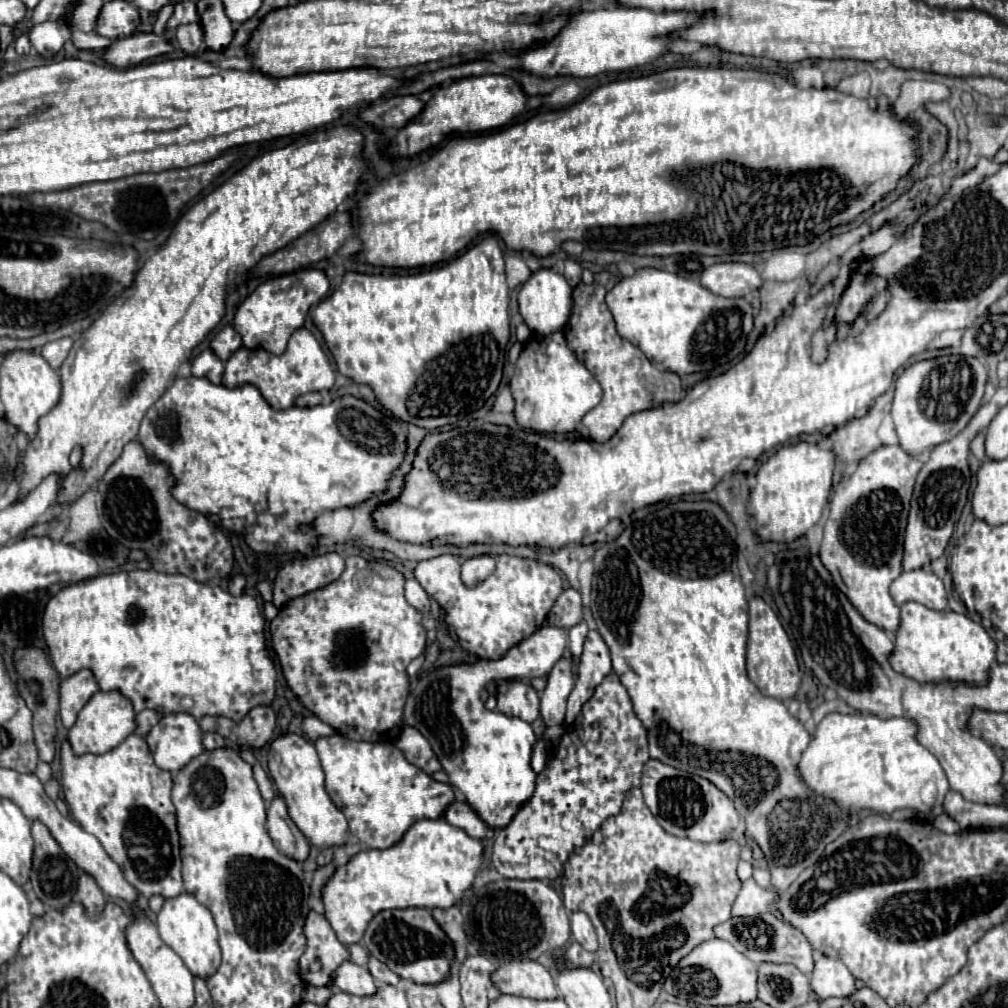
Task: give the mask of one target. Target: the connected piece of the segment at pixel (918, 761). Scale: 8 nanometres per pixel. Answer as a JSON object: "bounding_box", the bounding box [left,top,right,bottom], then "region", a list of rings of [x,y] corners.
{"bounding_box":[797,713,949,815],"region":[[[831,713],[823,717],[811,735],[811,743],[801,755],[797,765],[801,781],[819,797],[835,801],[843,809],[869,809],[875,813],[891,815],[895,809],[917,809],[929,813],[933,807],[943,803],[949,783],[945,771],[941,771],[935,755],[927,751],[915,739],[915,723],[909,719],[881,719],[877,715],[841,715]]]}

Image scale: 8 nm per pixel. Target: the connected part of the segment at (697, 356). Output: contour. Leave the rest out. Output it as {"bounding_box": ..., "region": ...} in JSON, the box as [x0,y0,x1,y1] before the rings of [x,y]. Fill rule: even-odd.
{"bounding_box":[605,267,753,375],"region":[[[653,267],[637,269],[631,277],[619,279],[605,301],[613,313],[617,333],[639,347],[659,371],[677,375],[715,369],[721,363],[721,345],[723,365],[731,363],[743,355],[753,329],[751,303],[743,297],[725,299],[695,281]]]}

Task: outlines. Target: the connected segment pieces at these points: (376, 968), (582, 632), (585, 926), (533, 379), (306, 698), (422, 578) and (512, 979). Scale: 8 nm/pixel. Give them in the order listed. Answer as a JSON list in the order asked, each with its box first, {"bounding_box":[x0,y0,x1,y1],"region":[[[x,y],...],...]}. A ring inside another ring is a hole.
[{"bounding_box":[367,953,401,985],"region":[[[367,953],[367,957],[369,957],[369,959],[367,959],[367,969],[369,969],[369,973],[375,977],[377,983],[381,983],[381,985],[383,985],[383,983],[395,983],[395,985],[397,985],[397,983],[401,981],[393,971],[389,971],[389,969],[387,969],[381,961],[377,961],[371,953]]]},{"bounding_box":[567,621,587,661],"region":[[[581,621],[581,623],[573,625],[567,633],[569,633],[569,653],[571,653],[573,661],[579,661],[579,651],[583,651],[583,639],[587,635],[587,623]]]},{"bounding_box":[571,911,597,951],"region":[[[583,911],[571,913],[571,933],[573,933],[575,941],[579,941],[587,951],[595,951],[597,949],[595,929],[591,925],[591,919]]]},{"bounding_box":[509,333,603,433],"region":[[[563,333],[531,335],[515,363],[515,373],[509,381],[509,387],[515,399],[515,421],[523,429],[533,429],[539,433],[573,431],[583,415],[591,411],[603,395],[599,383],[595,383],[595,377],[567,347]]]},{"bounding_box":[269,555,425,743],"region":[[[353,555],[345,559],[345,571],[339,579],[291,599],[269,623],[273,651],[289,689],[307,711],[347,739],[395,743],[403,729],[405,699],[401,699],[401,693],[409,693],[405,669],[425,649],[423,613],[407,603],[403,585],[405,577],[395,567]]]},{"bounding_box":[413,555,563,659],"region":[[[453,555],[419,561],[413,573],[423,589],[445,609],[449,635],[481,659],[499,659],[515,643],[535,633],[545,623],[549,609],[563,591],[561,577],[551,565],[509,555],[497,557],[495,571],[473,589],[461,583],[459,561]]]},{"bounding_box":[491,961,557,999],"region":[[[513,961],[501,965],[491,977],[501,993],[531,997],[531,999],[557,999],[557,987],[549,967],[539,961]]]}]

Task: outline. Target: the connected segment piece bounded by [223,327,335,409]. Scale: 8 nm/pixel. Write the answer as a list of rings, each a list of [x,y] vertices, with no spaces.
[[[301,327],[291,335],[289,345],[283,355],[273,355],[265,349],[239,347],[225,363],[223,385],[225,387],[239,387],[245,383],[255,385],[257,389],[261,387],[263,399],[273,409],[289,409],[299,395],[305,395],[309,391],[331,389],[335,383],[335,373],[327,361],[327,355],[323,353],[321,345],[313,337],[313,333],[307,331],[305,327]]]

